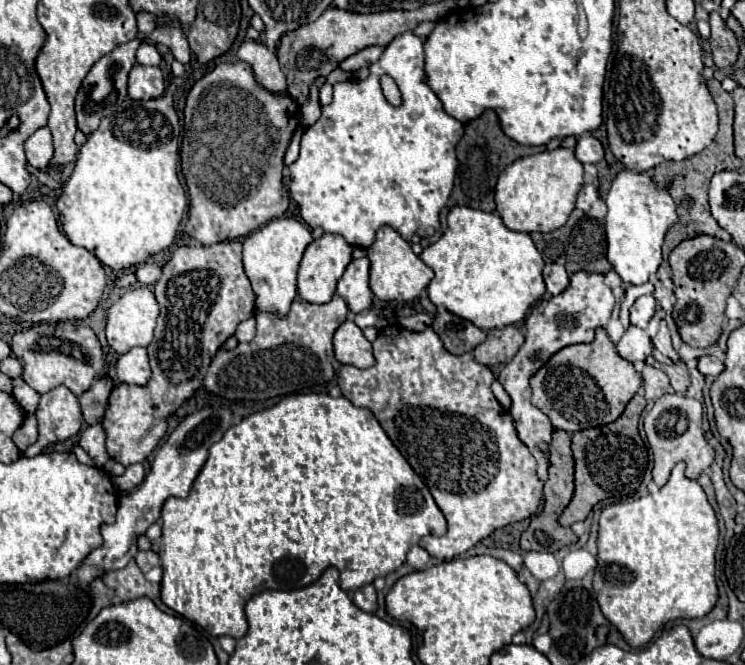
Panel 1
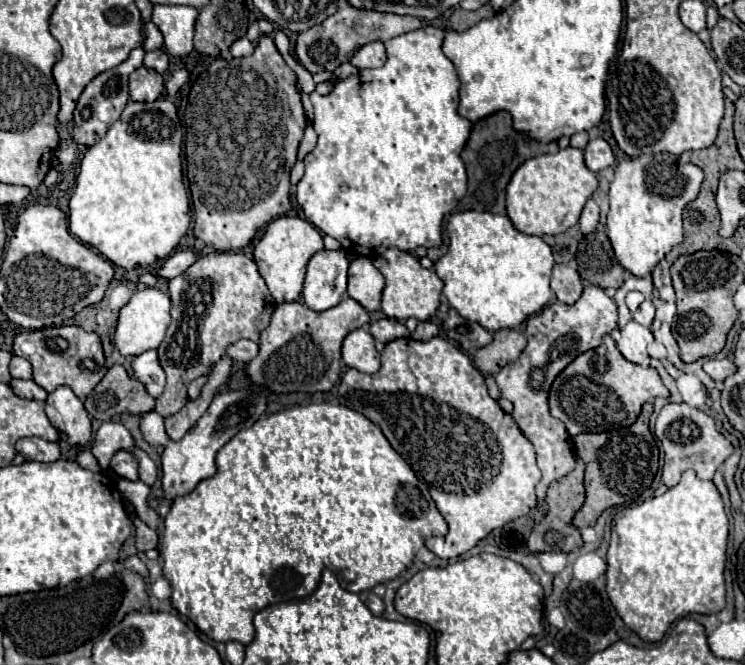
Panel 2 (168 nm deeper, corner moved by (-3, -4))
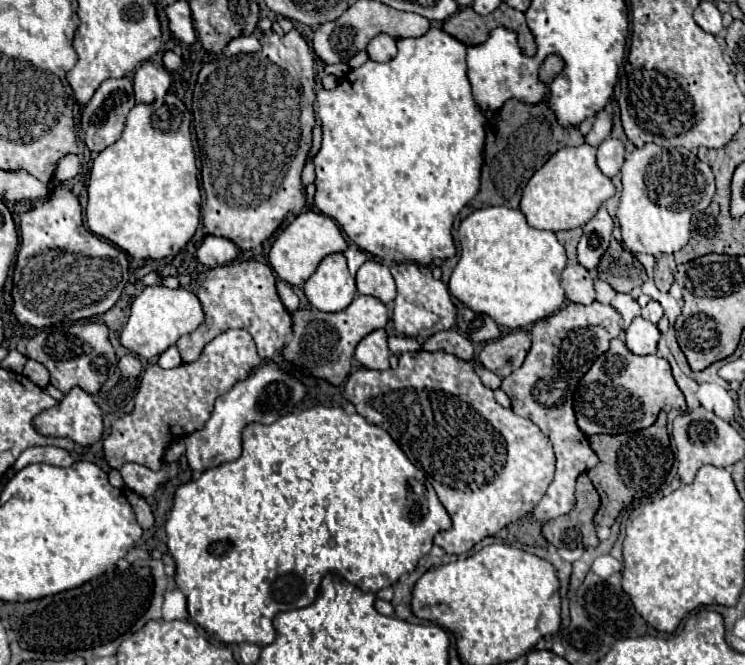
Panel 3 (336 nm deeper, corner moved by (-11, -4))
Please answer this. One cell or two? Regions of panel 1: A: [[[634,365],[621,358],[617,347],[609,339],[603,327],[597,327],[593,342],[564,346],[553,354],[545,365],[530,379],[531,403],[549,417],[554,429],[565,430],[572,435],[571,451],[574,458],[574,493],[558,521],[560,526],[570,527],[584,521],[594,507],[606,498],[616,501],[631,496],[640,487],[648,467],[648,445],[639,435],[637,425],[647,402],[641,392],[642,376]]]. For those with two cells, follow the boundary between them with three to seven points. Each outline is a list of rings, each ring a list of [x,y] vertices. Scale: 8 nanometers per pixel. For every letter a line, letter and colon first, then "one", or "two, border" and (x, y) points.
A: two, border (640, 392), (624, 406), (614, 420), (571, 434)

